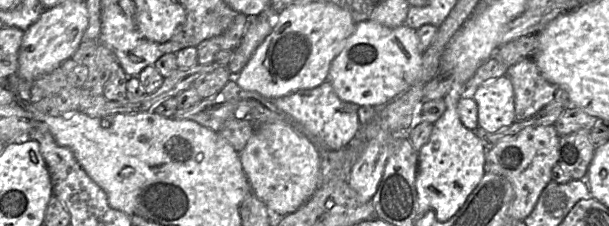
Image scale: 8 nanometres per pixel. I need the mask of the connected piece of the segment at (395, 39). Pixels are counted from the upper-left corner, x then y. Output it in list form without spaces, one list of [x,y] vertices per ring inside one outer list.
[[[367,20],[357,23],[354,33],[347,39],[342,51],[333,60],[327,80],[331,83],[337,96],[344,102],[360,107],[383,107],[405,94],[413,85],[425,85],[417,84],[417,76],[421,66],[422,52],[419,50],[417,30],[407,25],[388,28]]]

